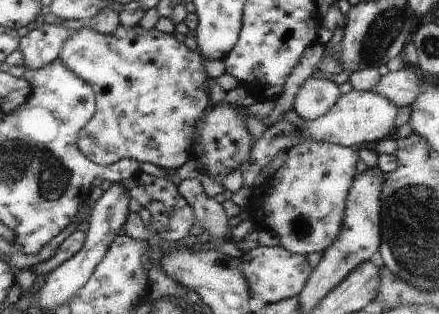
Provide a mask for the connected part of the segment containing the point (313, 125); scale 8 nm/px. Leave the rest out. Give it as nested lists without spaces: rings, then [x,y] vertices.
[[[352,90],[344,93],[340,96],[340,100],[330,108],[328,114],[314,118],[314,120],[303,119],[298,124],[292,124],[292,130],[296,134],[290,142],[287,142],[286,151],[304,142],[331,142],[350,148],[359,148],[386,139],[395,133],[394,120],[398,114],[398,107],[392,104],[388,97],[378,96],[372,91]]]

